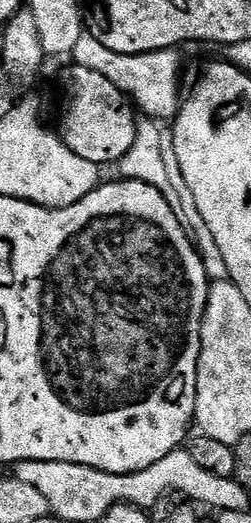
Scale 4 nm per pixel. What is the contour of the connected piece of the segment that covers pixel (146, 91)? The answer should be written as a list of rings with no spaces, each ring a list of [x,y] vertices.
[[[85,34],[77,41],[73,60],[89,70],[97,70],[97,74],[105,74],[105,78],[109,78],[109,82],[113,82],[113,86],[117,86],[117,90],[121,90],[142,115],[143,112],[147,115],[144,117],[155,122],[171,122],[178,116],[181,107],[179,71],[183,68],[183,60],[179,54],[174,48],[145,54],[117,54],[109,50],[109,46],[101,46],[97,38]]]

